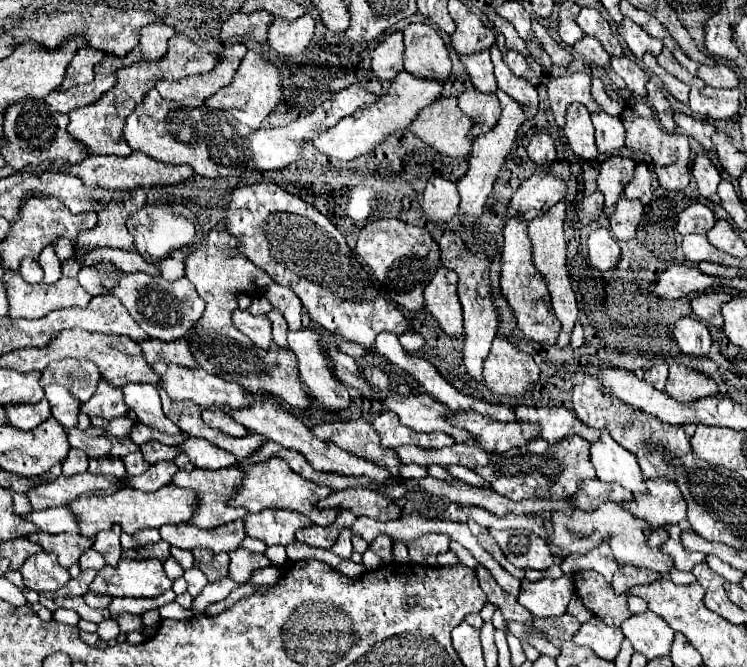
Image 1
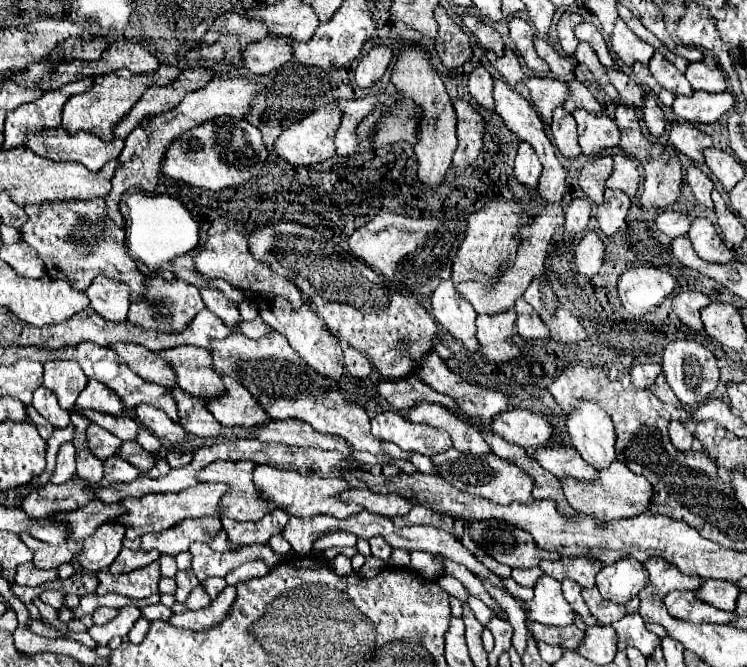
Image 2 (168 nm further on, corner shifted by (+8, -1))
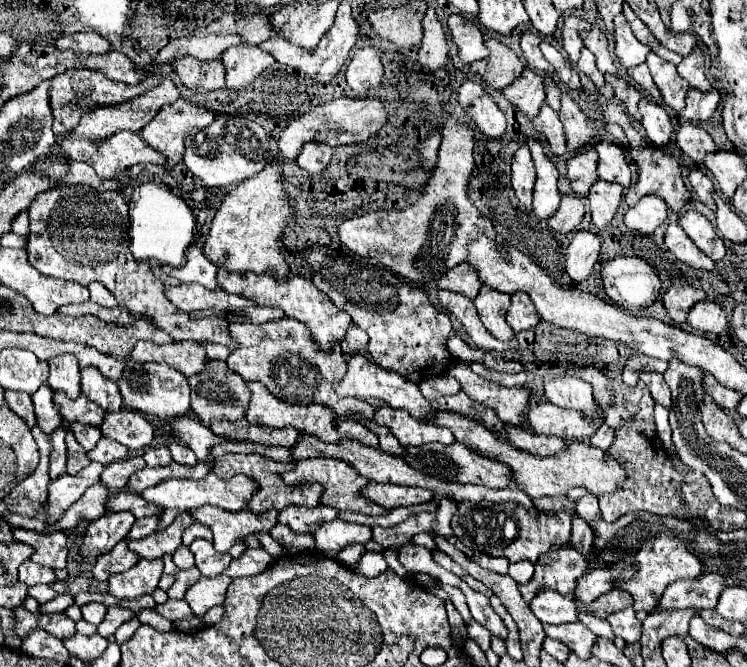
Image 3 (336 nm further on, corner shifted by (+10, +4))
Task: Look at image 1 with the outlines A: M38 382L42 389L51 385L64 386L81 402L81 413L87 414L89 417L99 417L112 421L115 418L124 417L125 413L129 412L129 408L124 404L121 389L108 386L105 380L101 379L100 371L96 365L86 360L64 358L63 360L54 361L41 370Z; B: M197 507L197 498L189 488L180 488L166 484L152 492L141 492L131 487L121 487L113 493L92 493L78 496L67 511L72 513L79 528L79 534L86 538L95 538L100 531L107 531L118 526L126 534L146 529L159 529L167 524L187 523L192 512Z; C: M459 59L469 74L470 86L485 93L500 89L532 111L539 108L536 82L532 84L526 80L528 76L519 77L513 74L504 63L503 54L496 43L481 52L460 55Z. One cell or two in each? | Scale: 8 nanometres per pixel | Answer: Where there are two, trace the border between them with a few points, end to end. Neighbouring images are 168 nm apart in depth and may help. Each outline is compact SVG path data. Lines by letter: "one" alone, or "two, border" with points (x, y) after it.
A: two, border (101, 379), (97, 383), (93, 394), (81, 403)
B: one
C: two, border (489, 49), (492, 69), (497, 88)

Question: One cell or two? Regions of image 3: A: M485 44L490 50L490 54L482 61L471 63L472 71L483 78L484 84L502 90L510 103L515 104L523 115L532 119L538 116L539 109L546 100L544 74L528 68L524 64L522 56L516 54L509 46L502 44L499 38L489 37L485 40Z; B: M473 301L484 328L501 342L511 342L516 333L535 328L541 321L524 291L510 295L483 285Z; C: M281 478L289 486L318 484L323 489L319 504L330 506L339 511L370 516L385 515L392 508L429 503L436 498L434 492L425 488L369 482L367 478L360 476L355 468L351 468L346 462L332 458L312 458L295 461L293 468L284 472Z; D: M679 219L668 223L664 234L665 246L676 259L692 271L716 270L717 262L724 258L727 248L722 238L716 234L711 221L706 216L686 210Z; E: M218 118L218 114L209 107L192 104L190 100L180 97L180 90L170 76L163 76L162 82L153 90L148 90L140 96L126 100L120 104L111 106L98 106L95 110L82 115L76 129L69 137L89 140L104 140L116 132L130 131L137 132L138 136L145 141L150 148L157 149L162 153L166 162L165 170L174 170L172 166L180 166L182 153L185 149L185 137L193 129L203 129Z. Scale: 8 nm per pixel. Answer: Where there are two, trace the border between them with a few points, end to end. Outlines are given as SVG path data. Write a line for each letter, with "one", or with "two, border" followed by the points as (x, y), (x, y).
A: two, border (526, 66), (515, 79), (502, 90)
B: two, border (511, 295), (505, 319), (508, 326), (515, 333)
C: two, border (369, 482), (360, 492), (388, 511)
D: two, border (675, 220), (690, 240), (716, 263)
E: two, border (180, 98), (163, 106), (137, 132)

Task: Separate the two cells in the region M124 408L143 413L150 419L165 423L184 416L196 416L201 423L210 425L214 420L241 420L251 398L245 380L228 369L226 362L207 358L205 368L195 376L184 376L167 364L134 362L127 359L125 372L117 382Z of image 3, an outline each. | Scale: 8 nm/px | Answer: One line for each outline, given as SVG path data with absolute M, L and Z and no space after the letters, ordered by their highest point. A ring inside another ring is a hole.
M207 358L205 368L195 376L187 377L191 384L191 411L201 423L210 425L214 420L241 420L251 398L245 380L228 369L226 362Z
M127 359L125 372L117 382L123 399L124 408L143 413L150 419L156 416L156 421L165 423L171 419L192 416L191 411L191 384L187 376L170 368L167 364L134 362Z

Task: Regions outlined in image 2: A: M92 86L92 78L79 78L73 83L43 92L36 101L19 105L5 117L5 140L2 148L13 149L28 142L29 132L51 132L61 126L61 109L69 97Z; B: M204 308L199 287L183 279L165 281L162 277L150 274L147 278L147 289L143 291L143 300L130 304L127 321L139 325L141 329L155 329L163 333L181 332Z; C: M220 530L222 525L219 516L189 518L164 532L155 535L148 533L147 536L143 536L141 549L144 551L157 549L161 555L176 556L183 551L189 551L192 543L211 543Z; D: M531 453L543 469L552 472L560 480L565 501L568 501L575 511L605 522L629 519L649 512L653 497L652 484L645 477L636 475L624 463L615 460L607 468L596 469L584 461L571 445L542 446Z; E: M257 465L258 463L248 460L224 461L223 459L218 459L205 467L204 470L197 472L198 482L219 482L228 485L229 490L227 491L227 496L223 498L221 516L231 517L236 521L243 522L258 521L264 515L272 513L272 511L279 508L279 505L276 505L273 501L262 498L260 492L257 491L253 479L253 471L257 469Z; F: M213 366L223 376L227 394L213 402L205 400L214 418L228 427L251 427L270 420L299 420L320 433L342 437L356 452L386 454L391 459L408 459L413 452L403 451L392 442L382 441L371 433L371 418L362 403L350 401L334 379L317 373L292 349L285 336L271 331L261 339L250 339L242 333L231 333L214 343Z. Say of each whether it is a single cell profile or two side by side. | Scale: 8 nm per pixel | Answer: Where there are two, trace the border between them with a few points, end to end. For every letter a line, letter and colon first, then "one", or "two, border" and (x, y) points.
A: one
B: one
C: one
D: two, border (597, 469), (596, 474), (591, 479), (566, 475), (560, 480)
E: one
F: two, border (223, 376), (232, 377), (241, 383), (253, 394), (259, 405), (271, 419)

